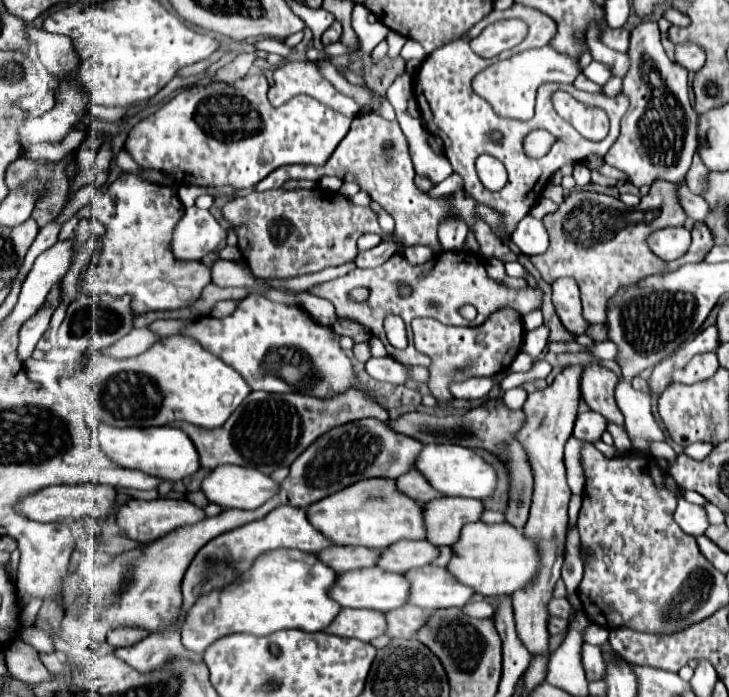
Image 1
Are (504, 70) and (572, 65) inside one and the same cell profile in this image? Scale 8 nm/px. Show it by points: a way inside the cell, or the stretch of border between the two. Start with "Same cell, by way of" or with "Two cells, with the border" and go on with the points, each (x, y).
Same cell, by way of (565, 65)

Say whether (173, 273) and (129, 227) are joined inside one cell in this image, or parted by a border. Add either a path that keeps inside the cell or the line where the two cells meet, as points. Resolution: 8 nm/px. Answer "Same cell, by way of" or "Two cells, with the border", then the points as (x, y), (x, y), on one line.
Same cell, by way of (153, 246)

